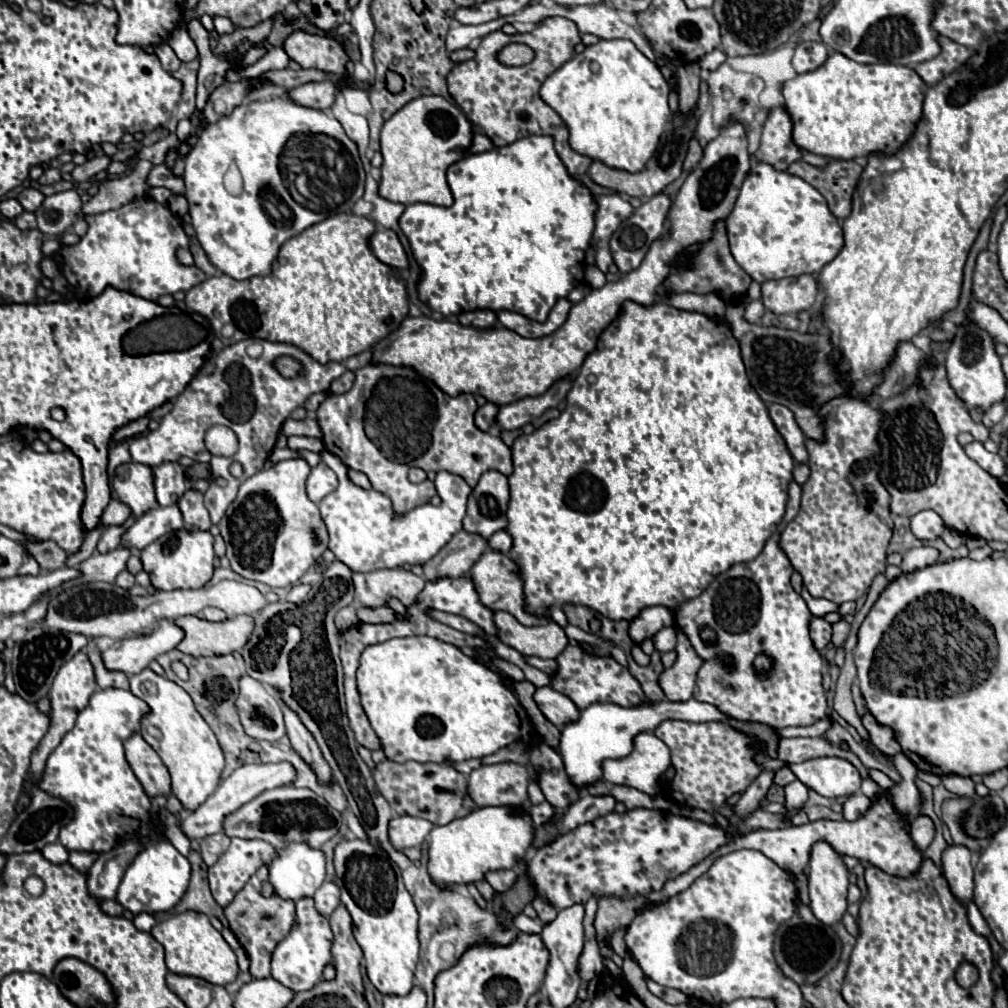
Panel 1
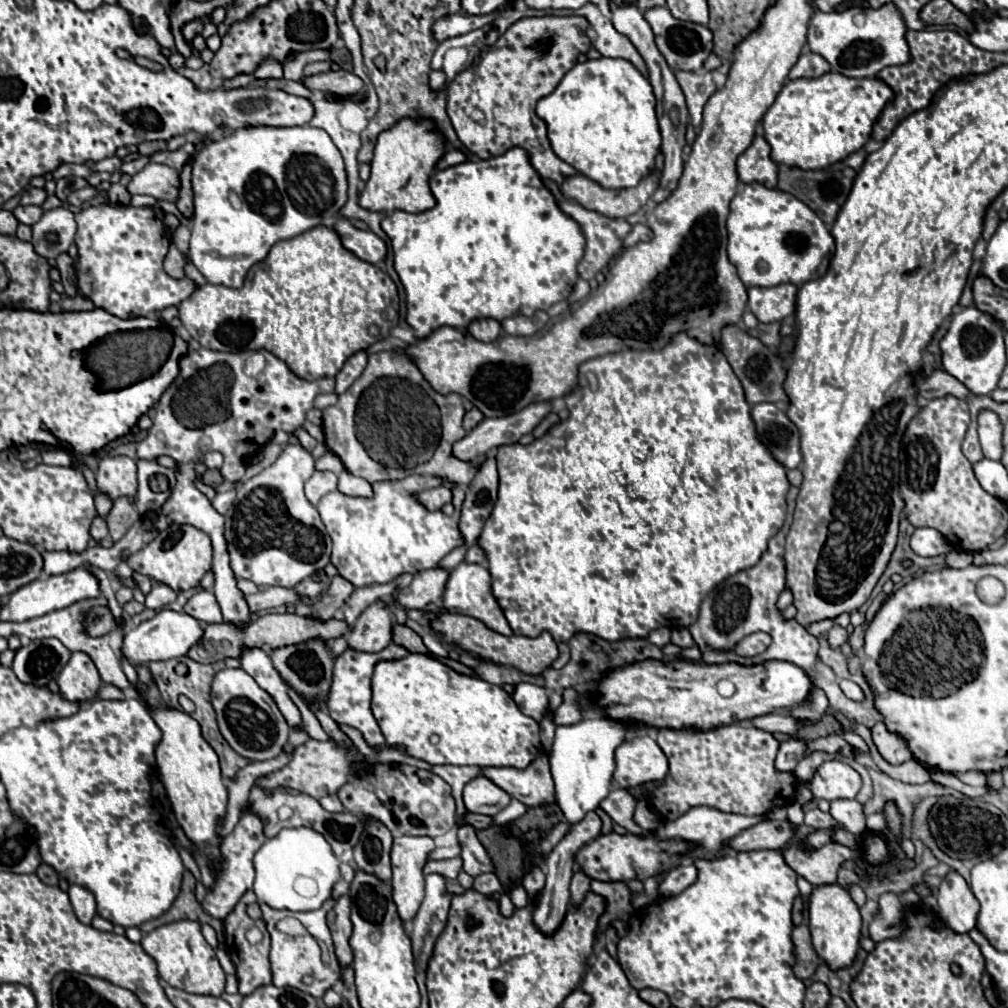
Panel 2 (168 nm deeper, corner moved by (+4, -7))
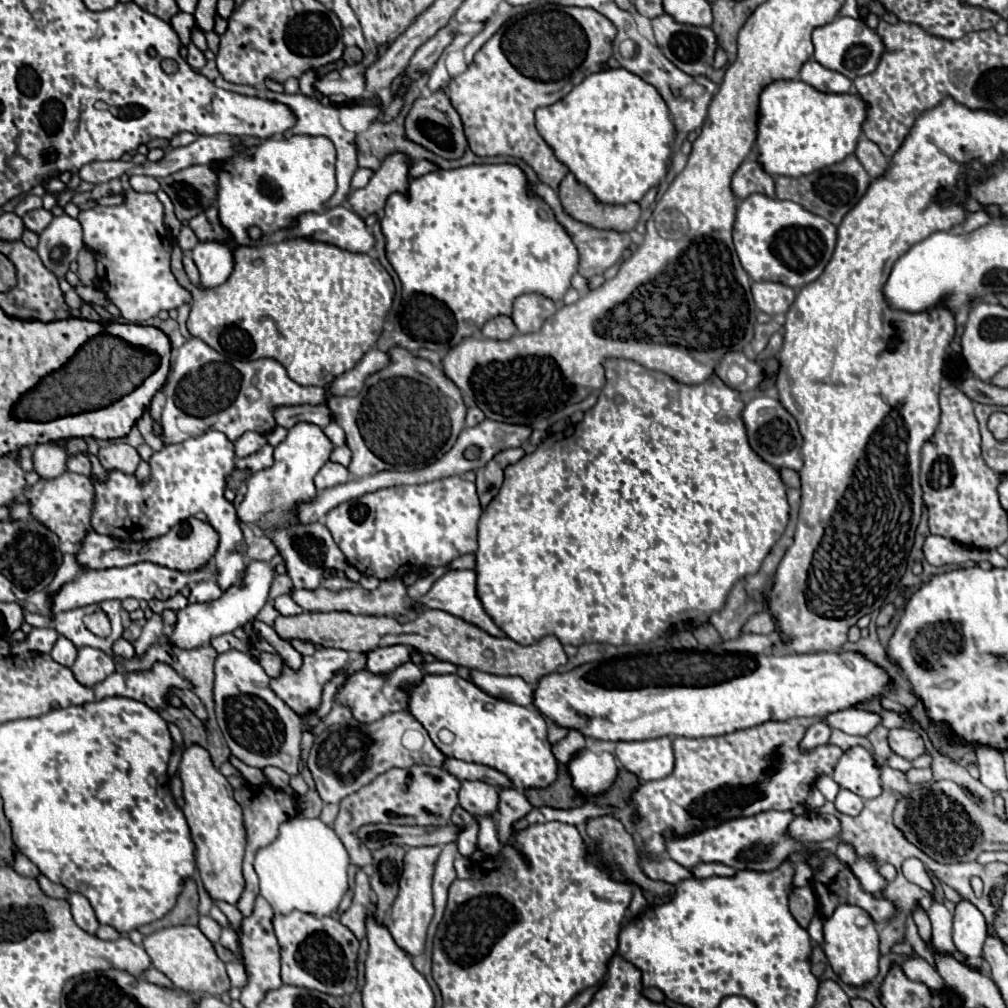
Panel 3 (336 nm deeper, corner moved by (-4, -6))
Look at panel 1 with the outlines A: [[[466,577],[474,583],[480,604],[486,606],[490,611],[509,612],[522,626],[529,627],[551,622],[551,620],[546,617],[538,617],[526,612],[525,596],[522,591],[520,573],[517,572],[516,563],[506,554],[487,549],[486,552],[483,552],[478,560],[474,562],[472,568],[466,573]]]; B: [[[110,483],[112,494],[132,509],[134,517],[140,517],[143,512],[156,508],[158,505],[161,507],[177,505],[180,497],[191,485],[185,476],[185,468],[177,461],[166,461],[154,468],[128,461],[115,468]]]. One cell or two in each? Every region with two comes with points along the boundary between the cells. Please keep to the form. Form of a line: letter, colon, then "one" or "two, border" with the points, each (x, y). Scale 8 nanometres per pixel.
A: one
B: two, border (151, 468), (154, 498), (159, 504)

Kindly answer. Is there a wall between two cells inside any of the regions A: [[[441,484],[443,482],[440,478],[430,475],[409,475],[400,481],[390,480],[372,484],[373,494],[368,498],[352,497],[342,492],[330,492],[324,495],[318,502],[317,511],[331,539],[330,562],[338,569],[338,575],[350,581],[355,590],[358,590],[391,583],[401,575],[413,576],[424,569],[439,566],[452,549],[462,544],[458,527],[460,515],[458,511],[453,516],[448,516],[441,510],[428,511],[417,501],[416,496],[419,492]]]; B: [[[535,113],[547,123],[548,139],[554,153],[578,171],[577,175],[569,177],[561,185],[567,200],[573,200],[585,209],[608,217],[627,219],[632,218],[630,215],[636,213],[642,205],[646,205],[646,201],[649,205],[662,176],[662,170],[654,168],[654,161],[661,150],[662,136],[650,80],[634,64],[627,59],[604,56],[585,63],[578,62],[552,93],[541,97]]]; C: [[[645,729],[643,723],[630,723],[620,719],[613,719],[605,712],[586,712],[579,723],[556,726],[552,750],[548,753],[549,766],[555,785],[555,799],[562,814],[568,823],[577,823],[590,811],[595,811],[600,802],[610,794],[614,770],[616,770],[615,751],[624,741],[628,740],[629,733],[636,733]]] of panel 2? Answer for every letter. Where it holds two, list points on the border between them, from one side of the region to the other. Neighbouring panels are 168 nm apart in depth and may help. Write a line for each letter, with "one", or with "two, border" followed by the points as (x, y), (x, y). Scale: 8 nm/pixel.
A: one
B: two, border (653, 168), (635, 185), (623, 188), (608, 188), (595, 182), (585, 174), (578, 174)
C: one

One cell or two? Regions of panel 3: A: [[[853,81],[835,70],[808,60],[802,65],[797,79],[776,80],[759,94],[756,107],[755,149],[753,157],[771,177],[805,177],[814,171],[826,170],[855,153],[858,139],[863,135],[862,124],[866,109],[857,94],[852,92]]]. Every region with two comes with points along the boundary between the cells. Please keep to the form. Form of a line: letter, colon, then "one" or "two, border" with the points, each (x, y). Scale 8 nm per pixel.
A: two, border (798, 78), (809, 83), (815, 89), (827, 93), (851, 92)

